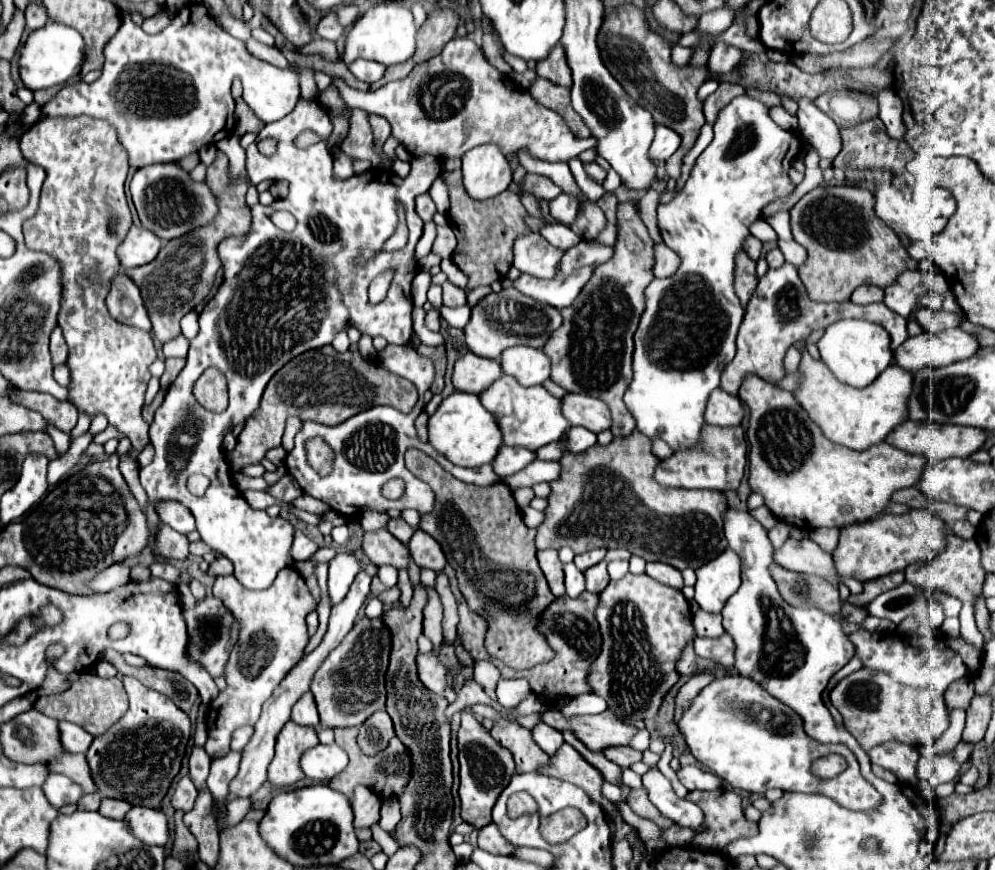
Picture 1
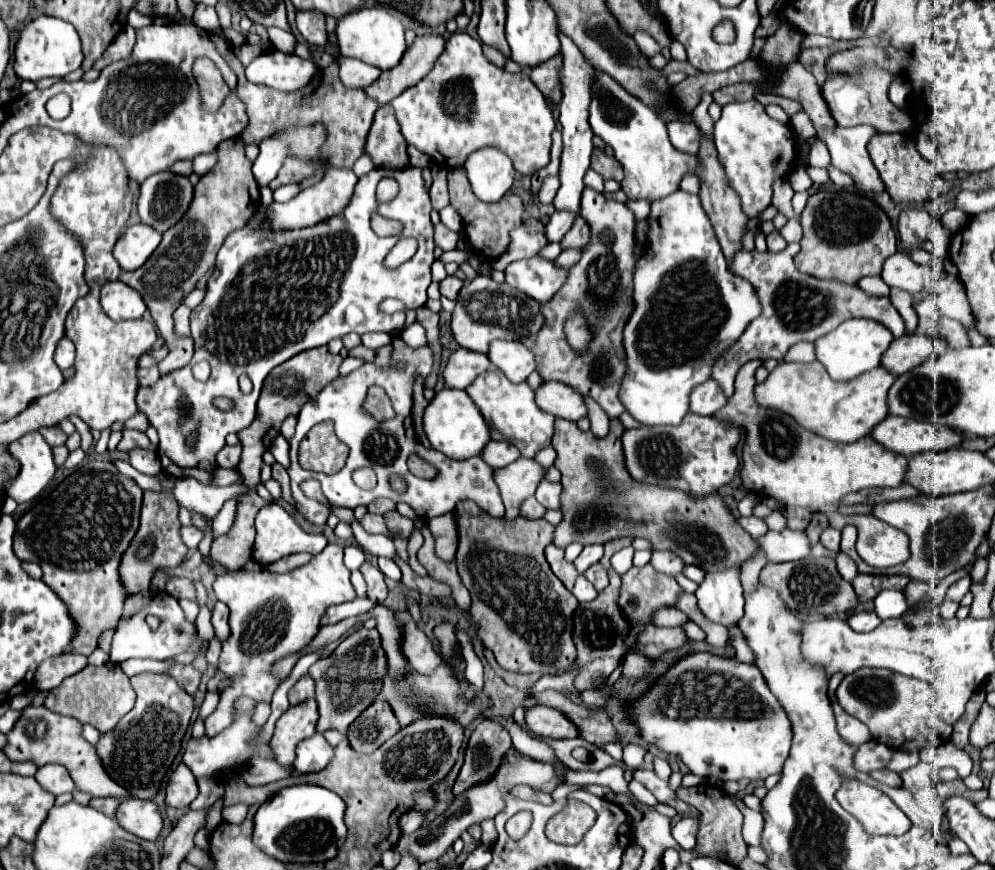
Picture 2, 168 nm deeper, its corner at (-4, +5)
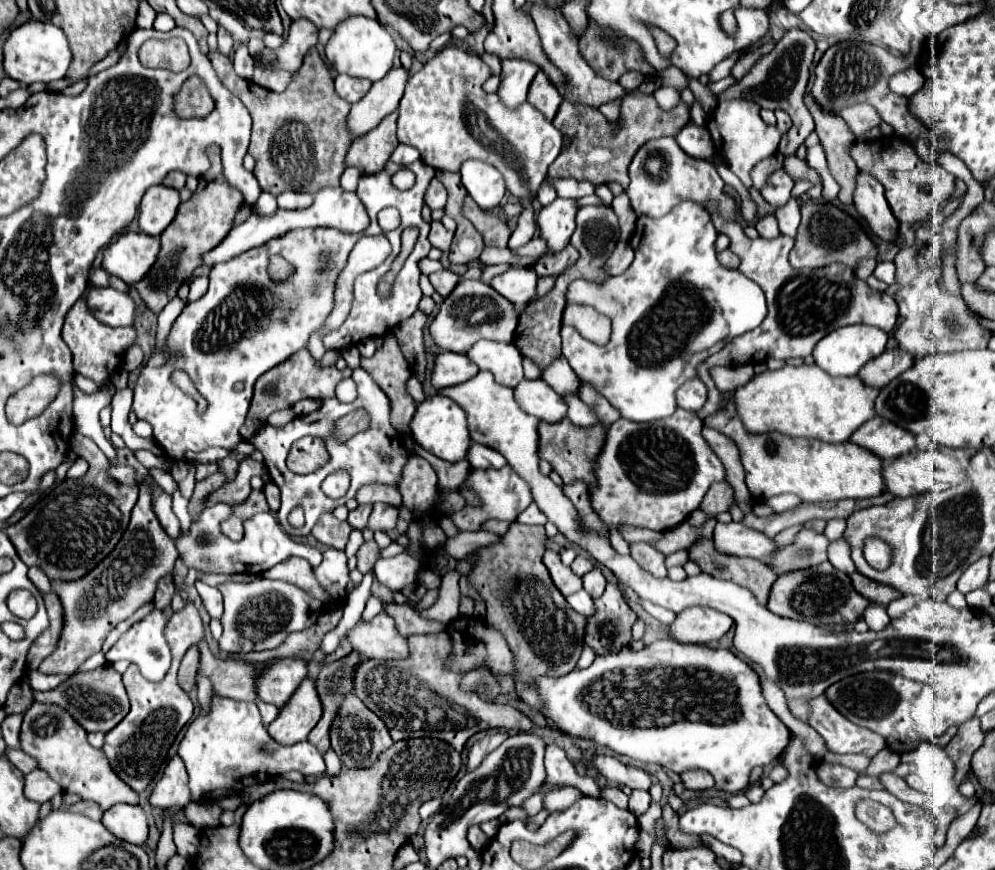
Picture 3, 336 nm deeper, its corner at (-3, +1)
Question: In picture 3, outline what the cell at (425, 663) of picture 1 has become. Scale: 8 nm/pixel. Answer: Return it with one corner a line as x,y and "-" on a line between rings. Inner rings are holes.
387,613
375,615
369,623
359,621
349,633
347,639
351,647
357,649
363,657
369,659
403,659
409,657
407,637
397,633
395,621

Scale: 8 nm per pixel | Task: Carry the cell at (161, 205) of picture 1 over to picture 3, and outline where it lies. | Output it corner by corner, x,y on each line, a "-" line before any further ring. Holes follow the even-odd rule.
157,185
147,189
137,215
139,229
153,237
161,235
173,221
179,203
181,203
181,197
177,189
171,189
167,185

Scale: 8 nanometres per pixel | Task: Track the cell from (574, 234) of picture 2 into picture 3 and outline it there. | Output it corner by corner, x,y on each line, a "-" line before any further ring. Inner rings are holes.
569,243
567,249
559,251
559,253
553,253
553,255
541,257
541,261
535,265
535,271
537,271
539,277
545,277
545,275
561,275
567,267
571,267
577,261
577,257
579,257
577,249

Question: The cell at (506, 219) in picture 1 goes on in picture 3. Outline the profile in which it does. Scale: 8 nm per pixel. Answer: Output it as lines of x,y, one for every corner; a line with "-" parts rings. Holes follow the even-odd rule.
467,195
463,201
463,217
467,217
475,229
483,235
485,245
489,247
507,247
511,237
511,229
507,227
505,219
501,219
495,211
485,211
475,205
475,201

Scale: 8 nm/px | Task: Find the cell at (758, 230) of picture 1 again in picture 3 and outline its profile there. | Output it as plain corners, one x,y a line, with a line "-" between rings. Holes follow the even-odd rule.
775,171
771,177
769,177
769,183
767,187
761,191
763,199
773,205
775,209
781,209
783,205
787,205
787,201
791,199
791,189
793,189
793,179
783,171

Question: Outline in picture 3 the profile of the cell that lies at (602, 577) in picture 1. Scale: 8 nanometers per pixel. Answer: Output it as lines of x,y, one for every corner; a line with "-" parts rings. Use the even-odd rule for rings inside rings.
595,567
593,571
589,571
581,579
583,579
583,589
587,589
593,599
597,599
597,597
603,595
603,591
605,591
605,577
603,577
603,573
601,573
599,567

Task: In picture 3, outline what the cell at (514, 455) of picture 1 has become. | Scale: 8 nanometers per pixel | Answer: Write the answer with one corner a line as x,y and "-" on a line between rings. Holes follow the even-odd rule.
481,443
471,445
467,459
473,469
489,469
489,467
501,469
503,465
507,465
507,459
501,453
497,453
495,449
491,449
487,445
481,445

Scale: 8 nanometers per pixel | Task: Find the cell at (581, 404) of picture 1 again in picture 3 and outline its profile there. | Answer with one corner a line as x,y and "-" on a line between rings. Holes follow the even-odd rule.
523,379
515,387
515,399
521,409
547,423
559,423
567,417
567,403
543,379

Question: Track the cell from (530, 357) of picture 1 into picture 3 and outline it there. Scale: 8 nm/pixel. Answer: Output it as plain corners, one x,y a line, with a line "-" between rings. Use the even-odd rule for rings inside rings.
483,339
467,351
467,357
473,363
477,363
479,369
491,371
495,375
495,381
499,381
505,387
515,389
515,385
523,381
523,357
513,343
497,343

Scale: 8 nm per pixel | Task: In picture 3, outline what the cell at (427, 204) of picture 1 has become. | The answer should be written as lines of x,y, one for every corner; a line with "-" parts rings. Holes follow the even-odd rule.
433,179
427,187
427,193
425,193
425,203
431,207
431,209
443,209
445,207
445,201
447,201
447,191
443,187
443,183
439,179

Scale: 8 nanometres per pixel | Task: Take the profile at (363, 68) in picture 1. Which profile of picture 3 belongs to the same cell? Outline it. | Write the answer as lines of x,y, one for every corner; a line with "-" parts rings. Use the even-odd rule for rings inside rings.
349,75
335,77
335,91
349,103
357,103
361,97
365,97
369,87
371,87
371,81
367,81
367,79
357,79
357,77
349,77

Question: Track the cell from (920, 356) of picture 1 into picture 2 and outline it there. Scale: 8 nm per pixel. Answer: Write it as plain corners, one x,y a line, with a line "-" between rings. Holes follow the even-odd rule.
906,333
892,341
892,345
882,355
880,365
892,375
902,375
908,369
914,369
916,365
924,363
930,355
938,355
944,351
946,345
942,341
934,341
932,337
916,333

